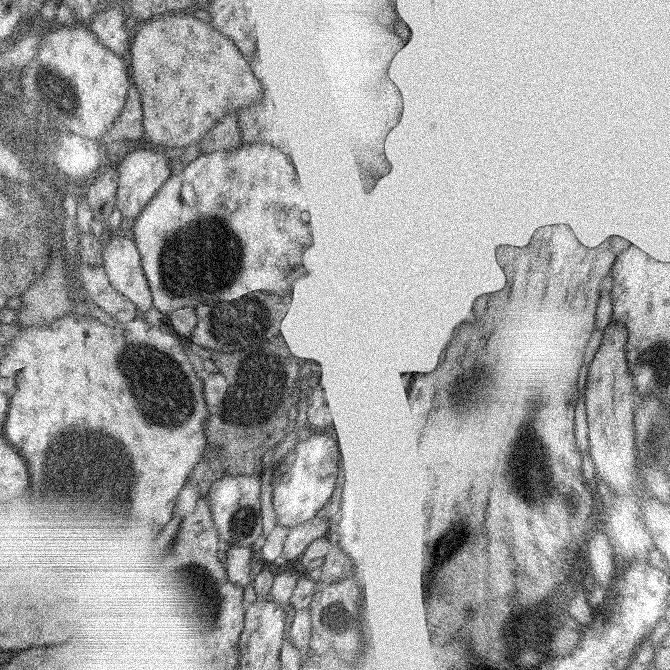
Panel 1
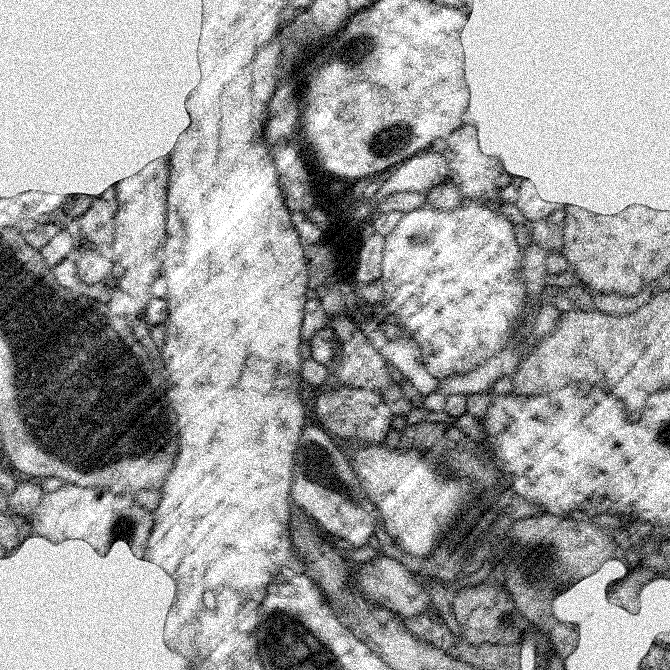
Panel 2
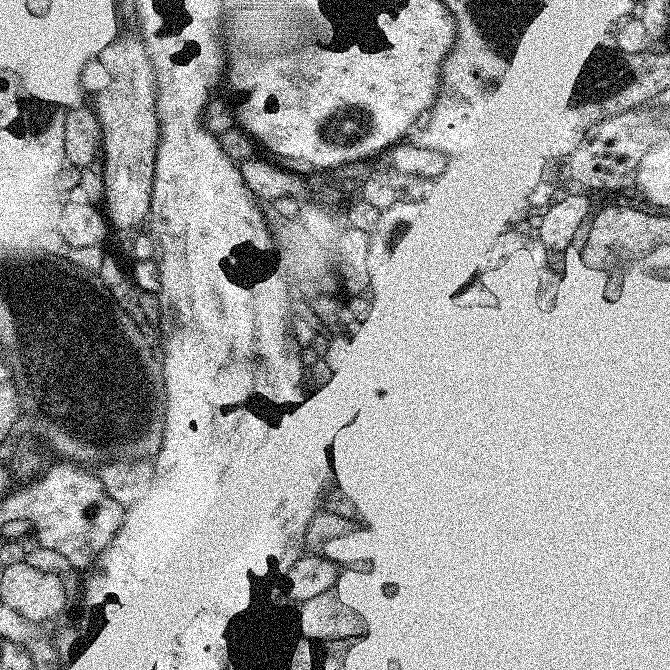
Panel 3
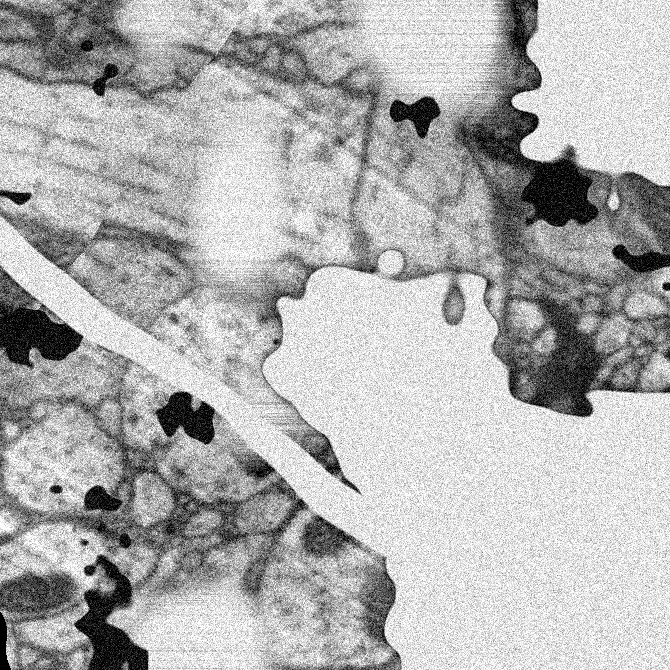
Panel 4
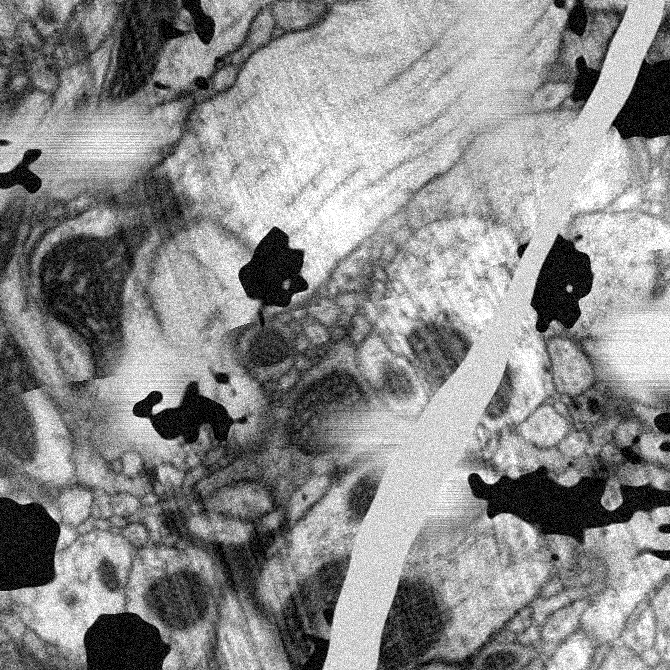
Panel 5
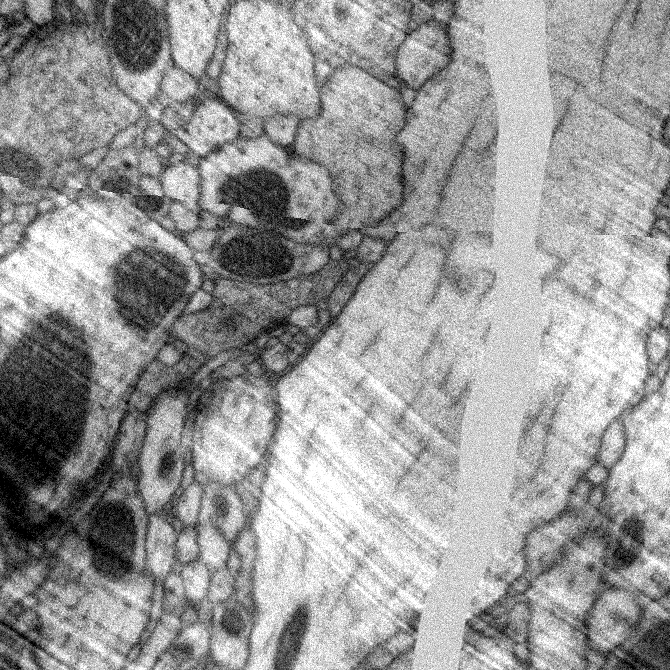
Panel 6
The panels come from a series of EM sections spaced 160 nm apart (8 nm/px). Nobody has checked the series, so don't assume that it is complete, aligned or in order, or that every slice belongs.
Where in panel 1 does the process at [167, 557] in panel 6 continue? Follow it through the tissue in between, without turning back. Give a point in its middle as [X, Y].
[239, 557]

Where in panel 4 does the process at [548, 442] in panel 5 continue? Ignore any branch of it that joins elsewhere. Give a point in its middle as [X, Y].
[207, 519]

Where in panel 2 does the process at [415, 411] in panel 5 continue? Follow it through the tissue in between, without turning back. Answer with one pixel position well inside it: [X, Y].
[367, 274]

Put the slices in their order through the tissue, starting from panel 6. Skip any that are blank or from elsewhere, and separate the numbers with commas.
6, 1, 5, 4, 3, 2

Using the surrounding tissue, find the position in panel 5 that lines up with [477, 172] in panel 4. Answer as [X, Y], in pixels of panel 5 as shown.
[139, 281]

